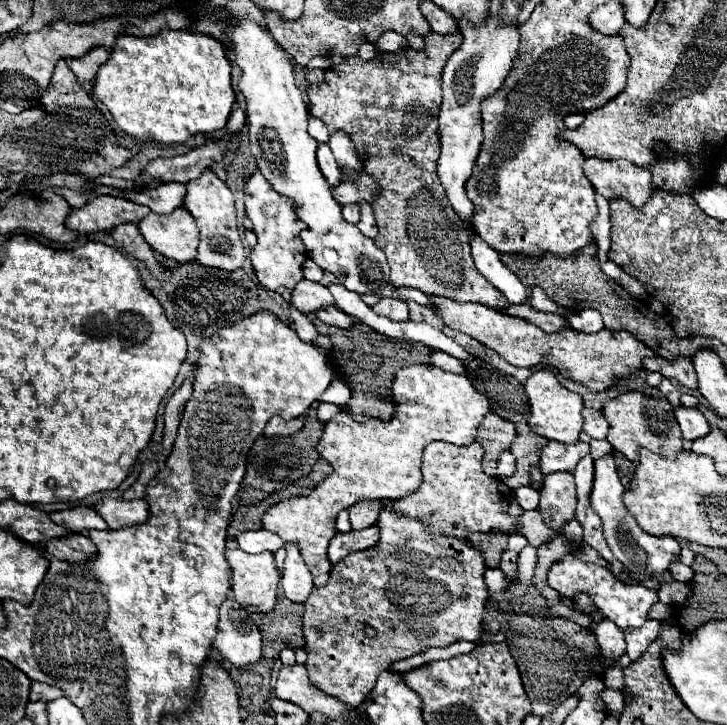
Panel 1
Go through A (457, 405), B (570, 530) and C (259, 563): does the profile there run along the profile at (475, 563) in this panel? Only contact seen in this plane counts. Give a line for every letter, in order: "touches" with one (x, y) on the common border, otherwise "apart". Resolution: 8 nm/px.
A: touches (327, 579)
B: apart
C: apart

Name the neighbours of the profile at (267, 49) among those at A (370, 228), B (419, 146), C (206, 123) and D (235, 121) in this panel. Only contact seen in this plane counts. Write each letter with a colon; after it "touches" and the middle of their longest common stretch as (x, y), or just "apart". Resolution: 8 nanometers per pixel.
A: touches (363, 233)
B: touches (385, 256)
C: touches (228, 56)
D: touches (246, 116)

